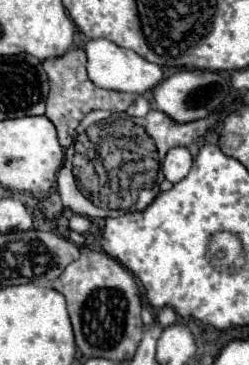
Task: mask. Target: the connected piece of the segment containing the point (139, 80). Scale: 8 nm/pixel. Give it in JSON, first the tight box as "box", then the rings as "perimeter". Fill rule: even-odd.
{"box":[85,39,163,93],"perimeter":[[[91,39],[85,43],[85,55],[87,55],[87,75],[89,79],[101,87],[121,93],[145,93],[153,89],[163,79],[163,71],[159,65],[145,61],[131,49],[123,49],[107,39]]]}

